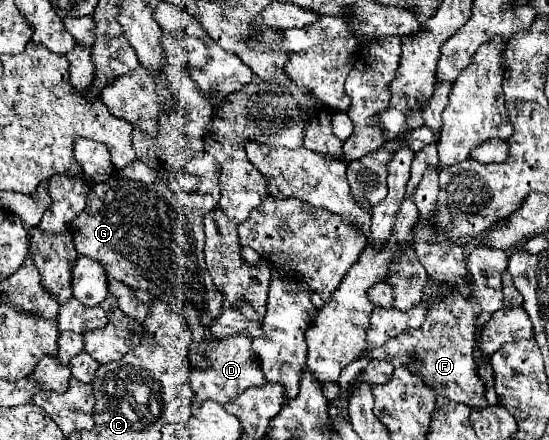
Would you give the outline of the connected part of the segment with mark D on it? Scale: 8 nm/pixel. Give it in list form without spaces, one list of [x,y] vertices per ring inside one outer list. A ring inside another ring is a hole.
[[[246,333],[220,339],[220,343],[212,351],[208,351],[206,357],[208,357],[208,369],[206,371],[192,369],[192,375],[190,375],[192,389],[194,389],[194,401],[192,401],[194,405],[200,405],[206,399],[212,399],[224,405],[226,401],[230,401],[230,397],[236,397],[248,387],[258,387],[266,383],[262,381],[262,371],[258,369],[258,365],[254,365],[252,341],[250,337],[246,337]]]

